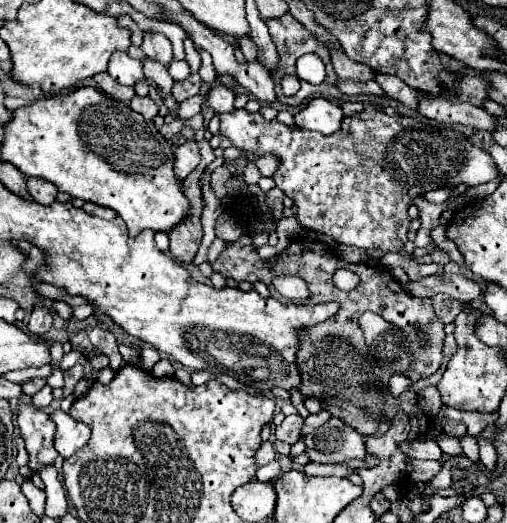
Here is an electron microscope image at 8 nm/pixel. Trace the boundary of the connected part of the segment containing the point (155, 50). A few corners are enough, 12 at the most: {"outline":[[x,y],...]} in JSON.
{"outline":[[145,34],[141,50],[165,66],[173,60],[171,42],[163,34]]}

